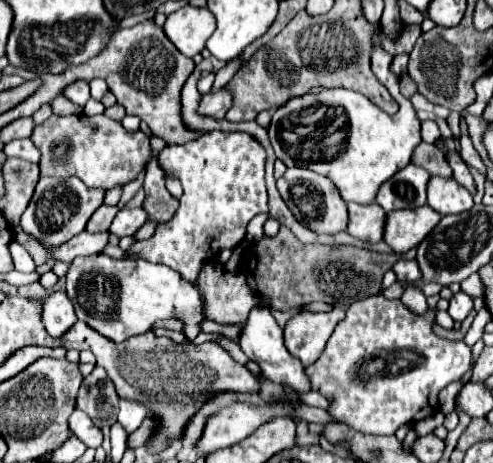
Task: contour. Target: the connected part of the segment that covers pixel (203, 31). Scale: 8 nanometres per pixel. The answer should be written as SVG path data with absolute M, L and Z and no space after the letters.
M185 6L167 16L163 32L175 44L175 48L193 58L205 48L207 38L215 30L215 18L207 8L193 8Z

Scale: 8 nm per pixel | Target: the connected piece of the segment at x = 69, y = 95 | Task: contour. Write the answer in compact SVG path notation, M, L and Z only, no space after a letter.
M73 82L61 92L67 100L75 102L77 106L85 106L85 102L91 98L89 96L89 82Z

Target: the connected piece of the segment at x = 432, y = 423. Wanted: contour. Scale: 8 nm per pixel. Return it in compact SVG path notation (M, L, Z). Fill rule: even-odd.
M437 412L435 416L429 416L429 418L423 418L421 422L417 422L417 424L415 424L415 430L417 430L419 436L425 436L425 434L433 432L435 426L441 426L441 424L443 424L443 414Z

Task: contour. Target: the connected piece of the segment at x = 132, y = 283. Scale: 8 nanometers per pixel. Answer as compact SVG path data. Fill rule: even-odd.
M107 254L79 256L67 274L67 296L75 306L77 318L113 342L125 342L131 336L145 334L155 322L167 318L183 322L183 336L187 342L193 342L205 322L199 284L185 280L165 264L153 264L143 258L115 260Z

